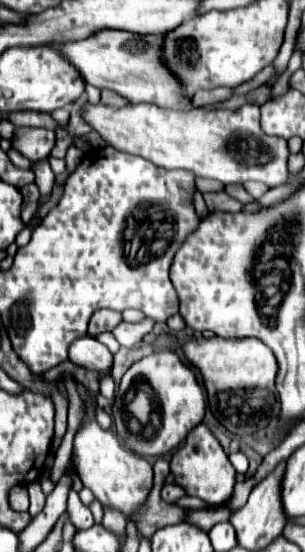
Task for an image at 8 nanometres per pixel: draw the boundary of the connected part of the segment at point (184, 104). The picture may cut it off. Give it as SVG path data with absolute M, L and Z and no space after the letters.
M103 29L87 39L71 43L53 43L53 47L57 47L79 69L79 73L89 85L95 85L99 89L111 89L127 97L131 103L145 101L163 109L177 111L193 109L191 97L179 91L179 79L175 81L175 75L171 75L167 67L159 63L159 35L151 35L149 39L149 35Z

